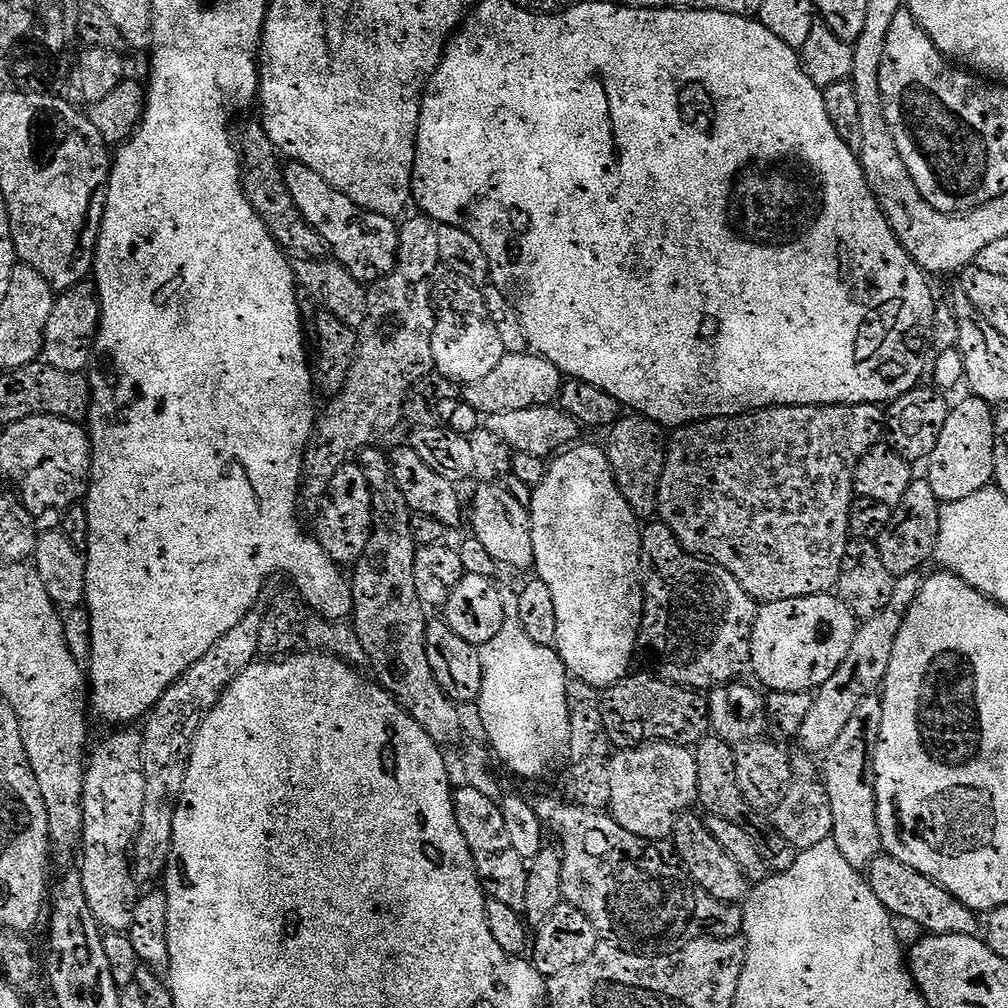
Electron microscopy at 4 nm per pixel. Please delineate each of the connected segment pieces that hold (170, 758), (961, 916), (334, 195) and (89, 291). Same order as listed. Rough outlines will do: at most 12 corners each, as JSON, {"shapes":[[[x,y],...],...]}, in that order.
{"shapes":[[[250,614],[143,721],[145,813],[176,811],[200,723],[258,656]],[[881,854],[866,879],[893,917],[934,936],[980,936],[941,884]],[[304,164],[284,181],[335,263],[371,286],[397,271],[397,221]],[[95,283],[61,291],[43,363],[84,372],[99,325]]]}

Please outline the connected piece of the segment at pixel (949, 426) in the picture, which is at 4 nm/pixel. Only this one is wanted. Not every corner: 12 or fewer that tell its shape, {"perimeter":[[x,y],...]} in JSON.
{"perimeter":[[971,394],[949,411],[926,461],[945,504],[996,474],[993,405]]}

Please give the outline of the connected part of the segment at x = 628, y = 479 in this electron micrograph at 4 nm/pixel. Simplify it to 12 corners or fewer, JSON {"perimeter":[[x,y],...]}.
{"perimeter":[[628,414],[607,436],[622,498],[644,522],[657,515],[670,436]]}

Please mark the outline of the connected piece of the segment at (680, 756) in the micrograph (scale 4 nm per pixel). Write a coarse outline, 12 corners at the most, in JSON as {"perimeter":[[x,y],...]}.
{"perimeter":[[687,747],[617,751],[610,814],[647,840],[673,835],[697,803]]}

